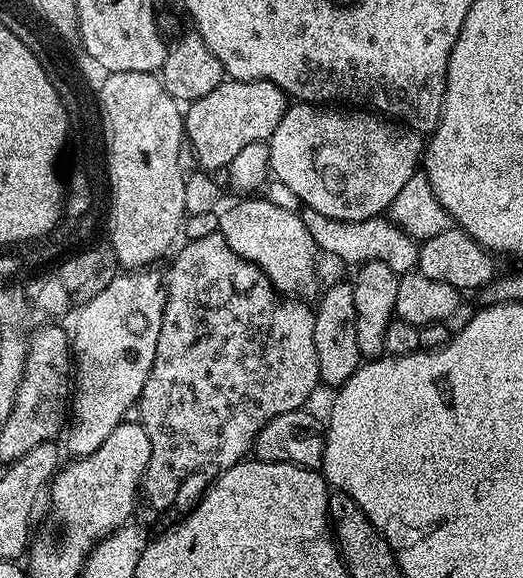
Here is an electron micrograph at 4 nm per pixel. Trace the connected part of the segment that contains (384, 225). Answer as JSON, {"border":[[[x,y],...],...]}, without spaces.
{"border":[[[307,205],[298,210],[301,223],[305,223],[305,231],[313,235],[313,243],[324,254],[344,261],[350,267],[364,265],[366,261],[385,263],[385,267],[393,267],[400,275],[410,273],[419,262],[419,245],[405,231],[401,231],[386,216],[367,218],[364,221],[343,222],[326,218]]]}

